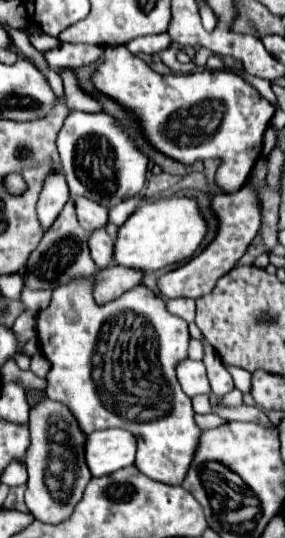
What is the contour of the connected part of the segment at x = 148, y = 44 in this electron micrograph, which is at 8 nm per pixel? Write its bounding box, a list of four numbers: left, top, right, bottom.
[125,33,171,55]

